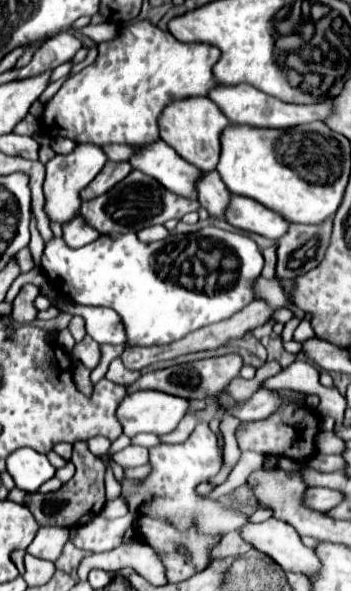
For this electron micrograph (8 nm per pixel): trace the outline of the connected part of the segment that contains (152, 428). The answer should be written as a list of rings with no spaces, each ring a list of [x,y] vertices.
[[[135,391],[133,395],[125,395],[125,399],[121,401],[121,405],[117,409],[117,417],[121,419],[123,433],[129,437],[135,437],[137,433],[167,435],[179,425],[179,421],[185,417],[187,411],[189,411],[187,399],[159,393],[159,391]]]

